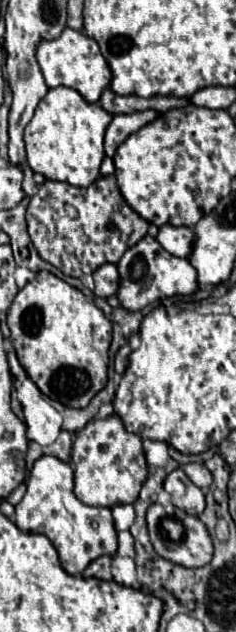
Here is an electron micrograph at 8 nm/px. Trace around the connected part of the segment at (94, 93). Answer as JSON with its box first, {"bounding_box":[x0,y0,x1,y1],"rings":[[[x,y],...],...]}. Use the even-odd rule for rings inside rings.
{"bounding_box":[37,27,113,103],"rings":[[[65,27],[65,31],[61,33],[59,39],[39,43],[37,61],[41,65],[45,83],[49,87],[59,87],[59,85],[71,87],[71,89],[79,91],[87,103],[97,103],[101,93],[109,87],[111,77],[113,77],[107,61],[103,59],[101,51],[99,51],[97,41],[87,37],[83,31],[73,31],[69,27]]]}

